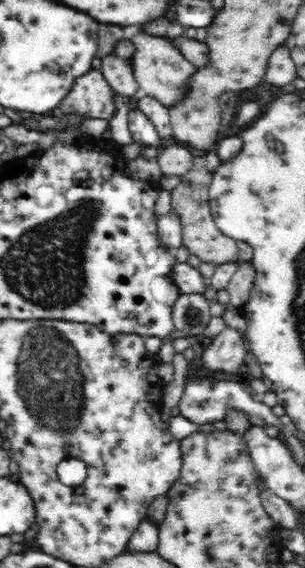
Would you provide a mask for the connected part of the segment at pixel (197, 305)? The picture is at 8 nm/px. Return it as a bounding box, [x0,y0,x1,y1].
[171,293,211,336]

